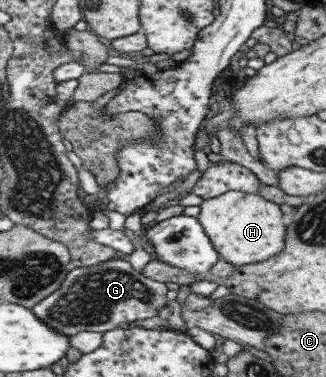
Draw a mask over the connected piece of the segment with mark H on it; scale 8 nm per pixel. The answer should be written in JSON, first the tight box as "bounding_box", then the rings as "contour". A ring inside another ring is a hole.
{"bounding_box":[197,191,287,266],"contour":[[[227,191],[202,200],[198,206],[197,221],[221,260],[235,266],[246,265],[269,259],[282,250],[287,221],[278,205],[258,192]]]}

